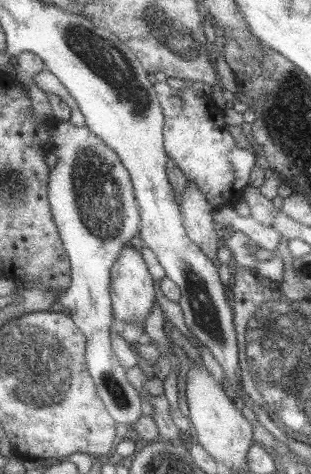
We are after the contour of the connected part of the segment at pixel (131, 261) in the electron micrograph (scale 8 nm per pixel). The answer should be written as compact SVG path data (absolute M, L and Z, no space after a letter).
M131 243L125 248L112 264L110 296L112 301L112 316L123 322L143 322L149 316L150 308L155 302L153 278L147 270L145 261L140 252L135 251Z

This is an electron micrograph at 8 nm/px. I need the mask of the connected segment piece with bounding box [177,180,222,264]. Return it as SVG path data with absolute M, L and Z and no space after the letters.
M188 180L188 187L182 192L181 197L177 197L177 201L186 236L215 264L222 236L220 228L212 219L215 208L207 204L206 198L192 180Z

